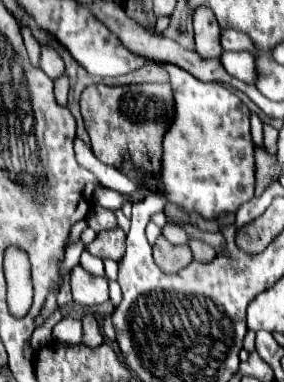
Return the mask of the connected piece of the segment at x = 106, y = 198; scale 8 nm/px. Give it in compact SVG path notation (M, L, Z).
M99 187L95 189L93 193L93 201L101 207L107 207L107 209L121 209L123 203L127 203L129 199L117 191L111 191L111 189L105 189L105 187Z

